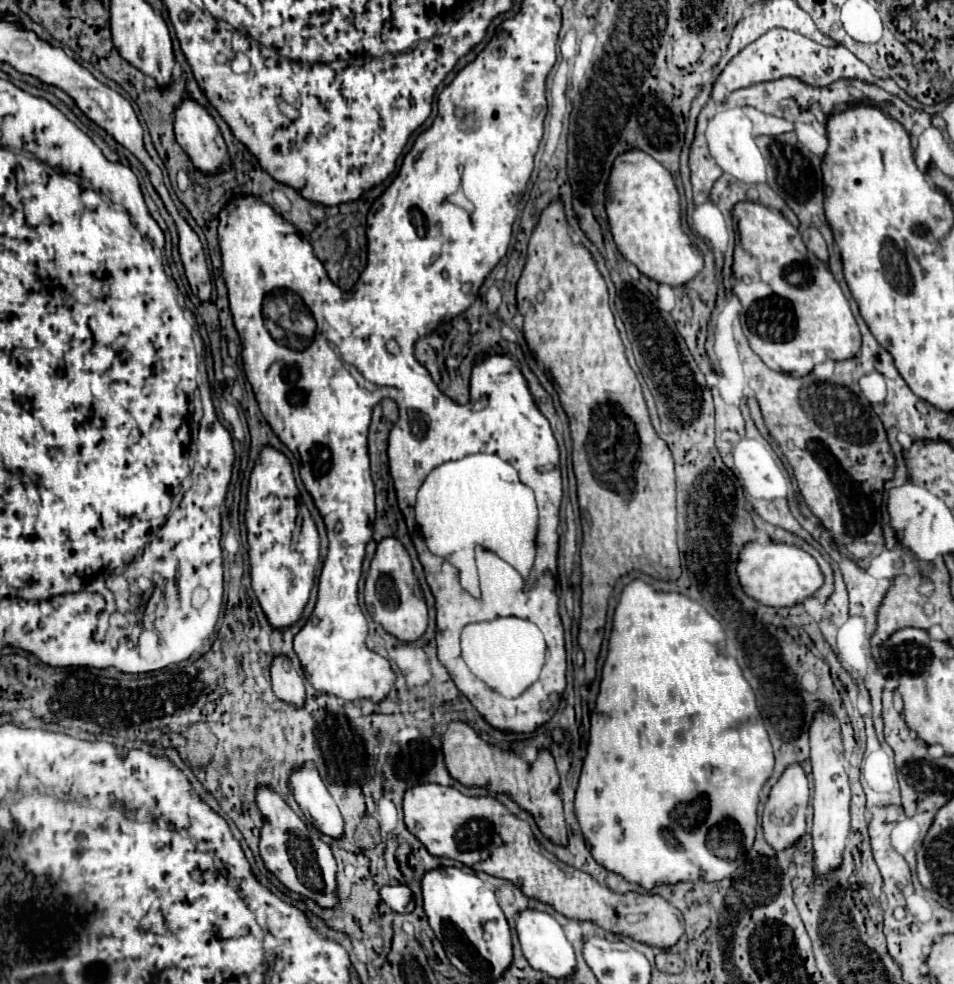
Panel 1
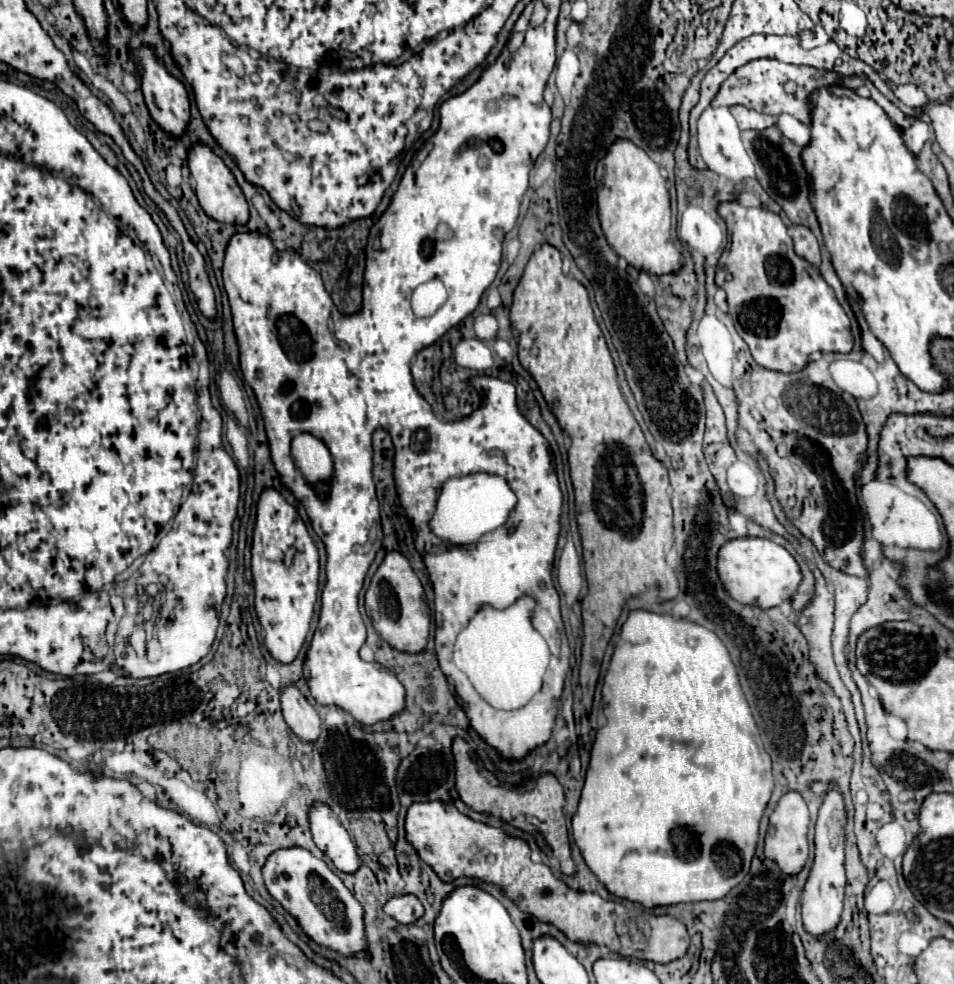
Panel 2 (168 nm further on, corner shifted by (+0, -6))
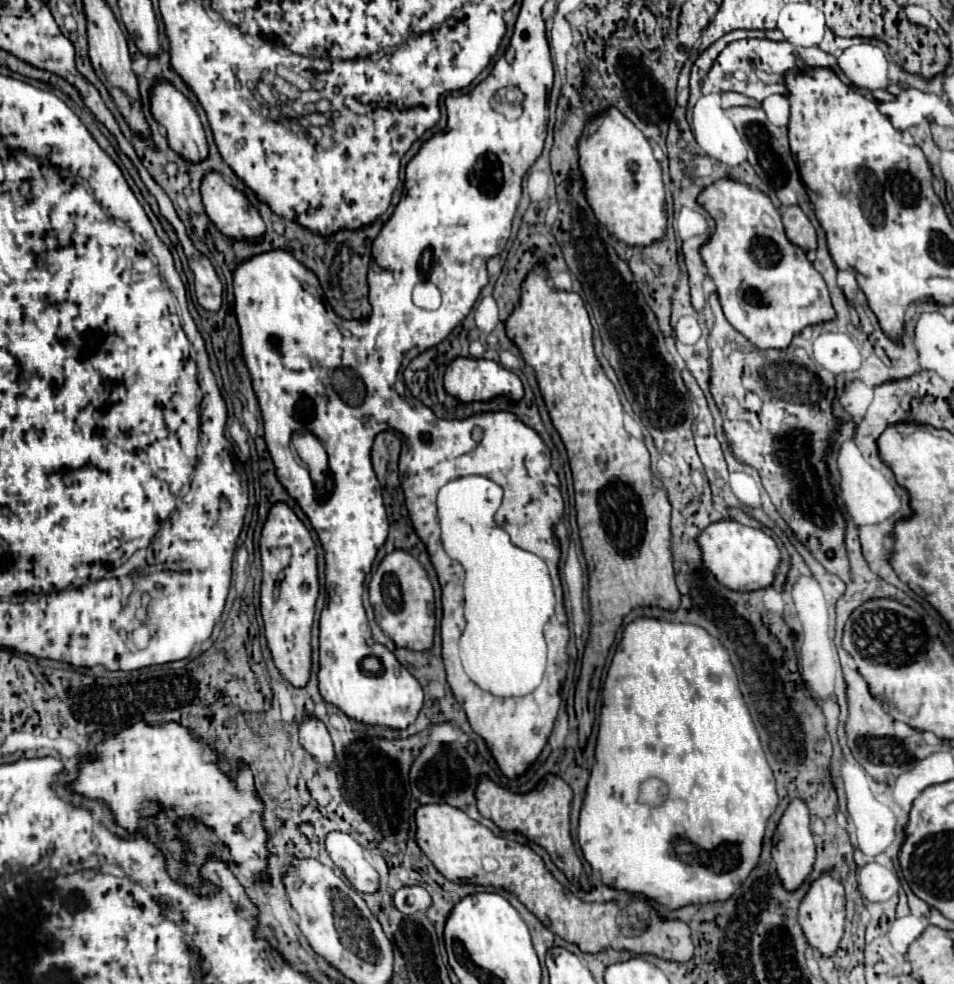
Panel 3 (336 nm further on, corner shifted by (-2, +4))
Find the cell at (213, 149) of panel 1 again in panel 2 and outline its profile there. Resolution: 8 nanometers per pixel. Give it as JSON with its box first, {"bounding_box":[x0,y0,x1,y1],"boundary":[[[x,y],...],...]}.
{"bounding_box":[188,144,248,224],"boundary":[[[196,144],[188,156],[188,166],[192,172],[192,178],[196,180],[196,196],[202,206],[202,210],[222,224],[246,224],[248,222],[248,202],[244,200],[244,194],[240,192],[240,186],[236,184],[232,172],[226,168],[226,164],[204,144]]]}

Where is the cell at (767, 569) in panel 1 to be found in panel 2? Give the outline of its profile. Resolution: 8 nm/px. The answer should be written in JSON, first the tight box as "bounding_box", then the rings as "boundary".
{"bounding_box":[716,536,802,608],"boundary":[[[750,536],[728,540],[718,552],[716,570],[724,588],[734,600],[760,608],[774,608],[780,606],[780,602],[790,600],[802,580],[800,568],[786,548],[774,544],[772,540]]]}

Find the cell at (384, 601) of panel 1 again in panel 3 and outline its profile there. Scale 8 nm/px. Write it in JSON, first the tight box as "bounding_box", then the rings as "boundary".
{"bounding_box":[368,550,434,650],"boundary":[[[404,550],[386,554],[368,584],[370,604],[376,614],[376,622],[396,646],[408,650],[428,650],[434,640],[434,590],[420,562]]]}

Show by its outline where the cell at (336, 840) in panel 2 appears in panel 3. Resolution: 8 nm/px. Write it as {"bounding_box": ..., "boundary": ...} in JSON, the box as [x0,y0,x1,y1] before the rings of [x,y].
{"bounding_box":[326,830,378,892],"boundary":[[[334,830],[326,834],[326,850],[332,862],[346,874],[352,886],[360,892],[376,892],[378,890],[378,874],[366,862],[362,846],[346,832]]]}

